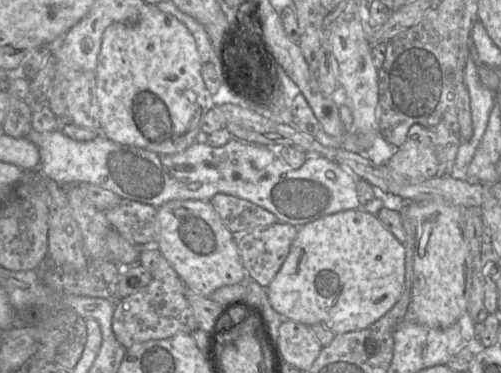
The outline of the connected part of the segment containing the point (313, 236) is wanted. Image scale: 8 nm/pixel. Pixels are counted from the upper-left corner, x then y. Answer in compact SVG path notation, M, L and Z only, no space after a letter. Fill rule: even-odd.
M363 208L350 209L321 217L313 222L297 228L297 235L291 245L290 252L285 262L270 285L267 287L268 297L273 309L283 317L296 322L301 322L308 326L315 324L321 325L335 334L342 334L362 330L371 326L386 313L388 313L398 302L403 293L405 284L405 247L389 230L382 225L376 215L370 214Z

